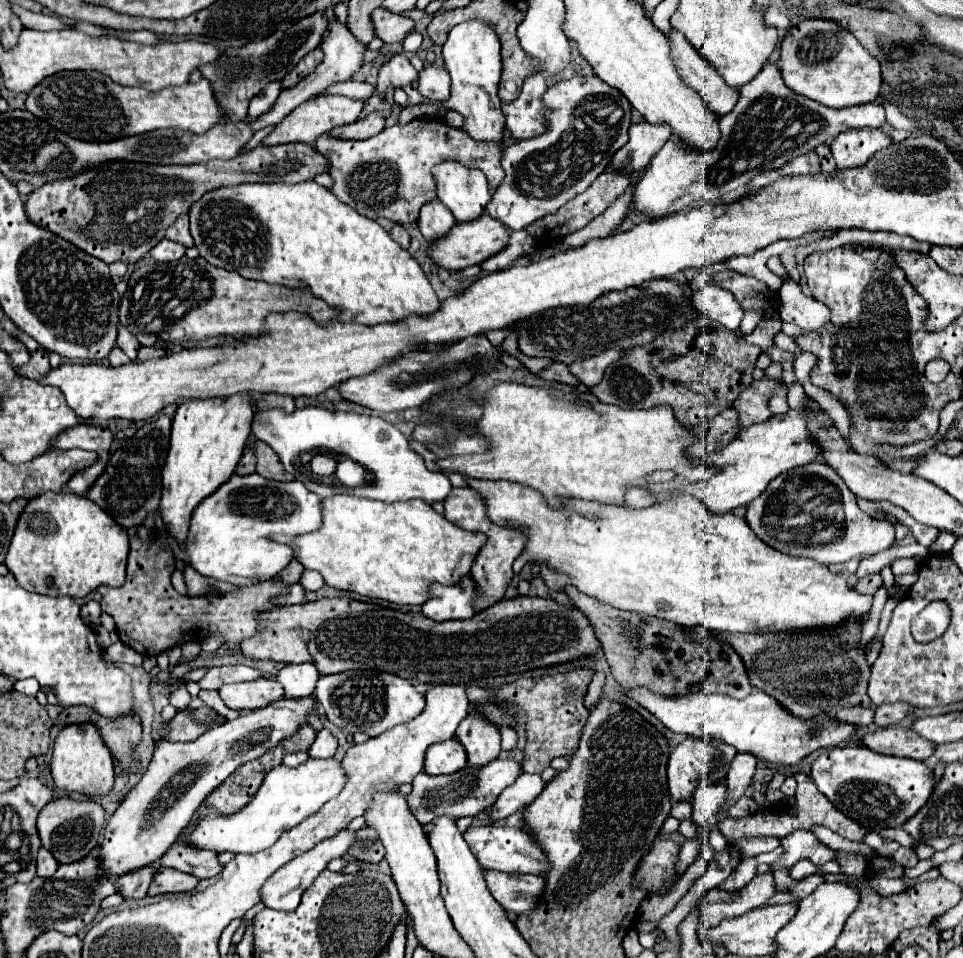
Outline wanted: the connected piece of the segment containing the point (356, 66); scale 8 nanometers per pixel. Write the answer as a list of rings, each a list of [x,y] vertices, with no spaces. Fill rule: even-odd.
[[[333,18],[333,20],[329,22],[329,34],[327,34],[327,38],[321,42],[321,48],[323,48],[323,52],[325,52],[325,60],[323,60],[323,64],[321,64],[319,68],[315,68],[315,72],[313,72],[311,76],[307,76],[305,80],[301,80],[301,84],[297,84],[297,86],[293,86],[293,88],[283,88],[281,94],[279,94],[279,98],[277,98],[277,102],[273,104],[273,108],[271,108],[269,112],[265,112],[263,116],[259,116],[259,118],[255,118],[255,120],[247,120],[247,124],[249,124],[249,128],[251,128],[253,132],[257,132],[257,130],[261,130],[261,128],[267,128],[267,126],[275,126],[277,122],[281,122],[291,110],[295,110],[295,108],[297,108],[299,104],[303,104],[305,100],[323,94],[331,84],[349,80],[349,78],[362,67],[363,52],[365,52],[367,46],[359,44],[359,40],[347,30],[347,26],[341,24],[337,18]]]

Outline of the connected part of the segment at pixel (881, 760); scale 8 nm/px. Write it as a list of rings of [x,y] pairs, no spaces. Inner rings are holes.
[[[859,744],[825,750],[811,762],[811,778],[837,810],[861,824],[867,824],[871,830],[903,826],[905,820],[925,804],[935,784],[933,770],[925,768],[923,762],[877,754],[869,748],[861,748]]]

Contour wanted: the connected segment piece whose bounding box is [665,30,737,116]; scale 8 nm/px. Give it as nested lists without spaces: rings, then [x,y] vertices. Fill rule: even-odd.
[[[671,30],[669,34],[665,34],[665,38],[673,48],[671,56],[675,60],[675,68],[681,80],[691,88],[695,88],[703,98],[703,102],[715,114],[719,116],[729,114],[737,104],[737,90],[729,88],[725,80],[717,76],[715,68],[699,58],[697,50],[685,40],[685,36],[681,36],[679,30]]]

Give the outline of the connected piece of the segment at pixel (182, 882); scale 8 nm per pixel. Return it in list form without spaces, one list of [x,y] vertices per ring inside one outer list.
[[[159,868],[151,880],[151,886],[147,890],[147,896],[157,896],[157,894],[175,894],[175,892],[191,892],[197,886],[195,876],[181,874],[173,868]]]

